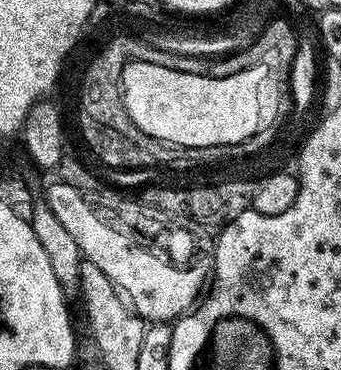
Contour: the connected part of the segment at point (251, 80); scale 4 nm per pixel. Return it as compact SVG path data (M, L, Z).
M136 61L127 63L123 70L123 104L127 118L134 127L141 129L151 139L172 143L175 147L196 149L207 146L229 146L243 143L261 128L259 121L259 86L264 86L262 67L245 69L229 77L211 77L204 73L178 72L170 65L162 67L159 61Z

